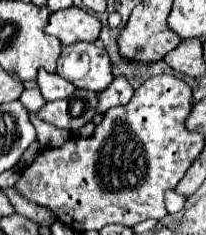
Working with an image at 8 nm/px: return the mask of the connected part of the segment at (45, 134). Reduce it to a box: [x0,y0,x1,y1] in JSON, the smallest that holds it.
[30,112,70,148]

